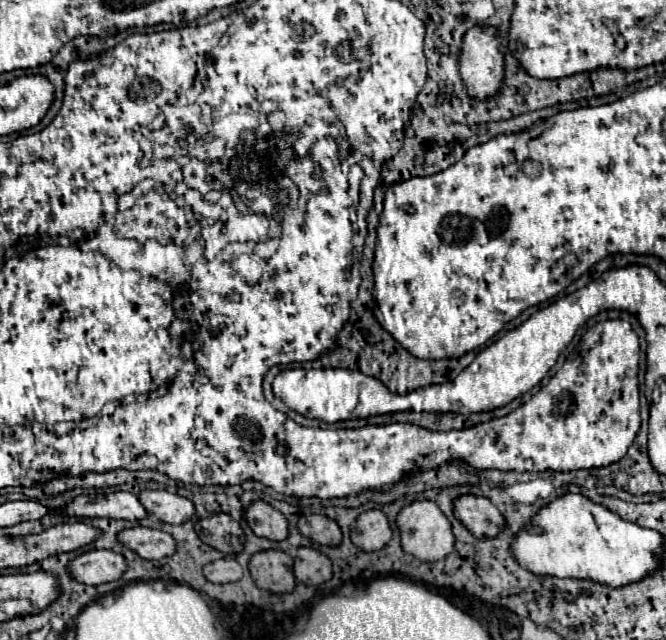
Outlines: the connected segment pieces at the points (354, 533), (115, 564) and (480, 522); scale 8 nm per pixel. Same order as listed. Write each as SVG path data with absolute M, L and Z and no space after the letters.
M381 510L363 512L351 526L351 542L365 552L381 550L391 540L391 536L393 530Z
M89 550L69 564L69 572L73 574L75 580L93 586L119 580L125 570L127 570L125 556L113 550Z
M461 496L455 500L455 516L475 538L495 538L505 528L503 514L483 496Z

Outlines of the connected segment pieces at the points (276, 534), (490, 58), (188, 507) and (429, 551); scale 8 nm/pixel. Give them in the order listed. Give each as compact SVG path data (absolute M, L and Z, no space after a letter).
M257 500L251 506L247 506L245 518L249 528L261 538L273 542L281 542L287 538L287 518L267 502Z
M473 26L463 34L461 40L461 54L459 54L459 74L465 84L465 90L471 98L475 100L487 100L499 92L503 78L505 78L505 68L503 68L503 54L499 50L499 36L489 34L483 26Z
M145 490L139 494L139 500L149 514L161 518L167 524L183 524L195 514L195 506L191 500L167 490Z
M417 500L405 506L397 516L397 526L401 530L401 546L407 554L413 554L415 558L423 562L437 562L437 560L443 560L447 554L451 554L451 548L455 544L451 522L447 520L447 516L439 510L435 502Z

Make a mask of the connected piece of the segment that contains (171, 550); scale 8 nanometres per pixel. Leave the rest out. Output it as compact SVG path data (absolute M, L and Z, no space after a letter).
M143 526L123 530L119 534L119 540L123 546L137 552L145 560L161 560L165 556L173 556L177 548L175 538L171 534Z

